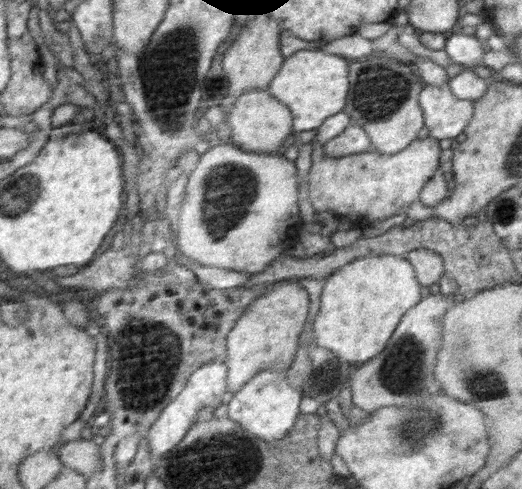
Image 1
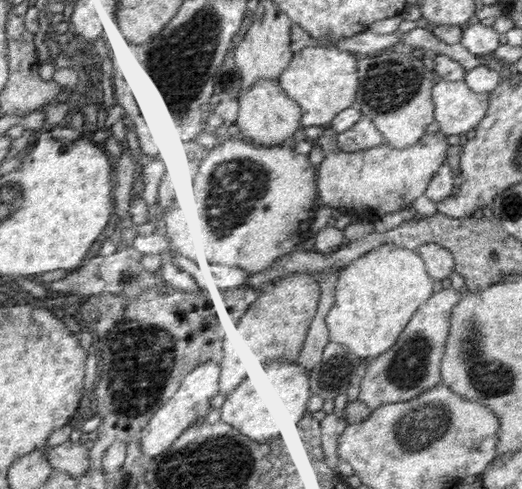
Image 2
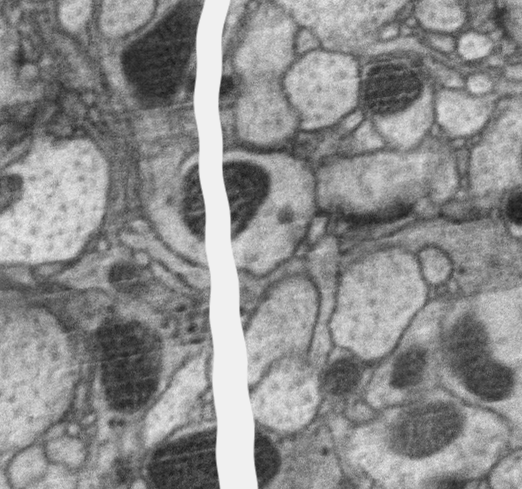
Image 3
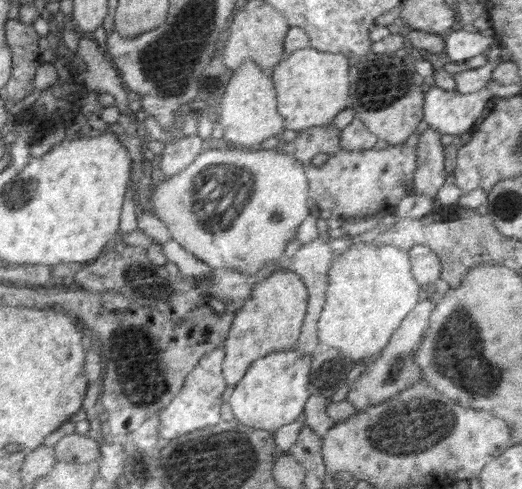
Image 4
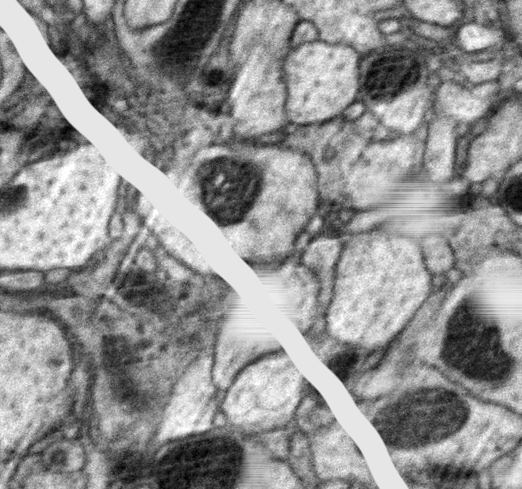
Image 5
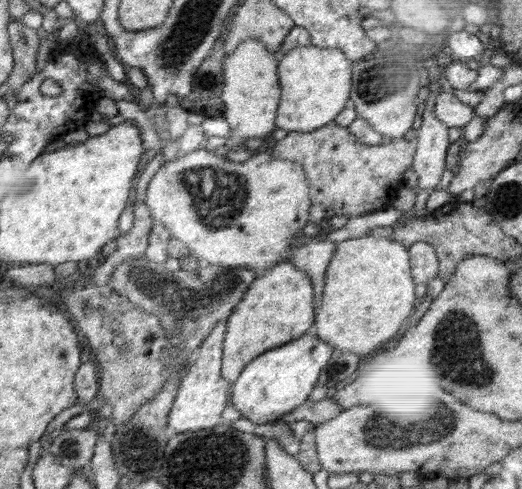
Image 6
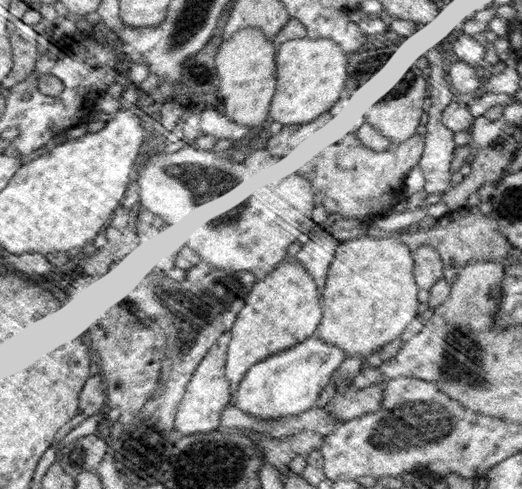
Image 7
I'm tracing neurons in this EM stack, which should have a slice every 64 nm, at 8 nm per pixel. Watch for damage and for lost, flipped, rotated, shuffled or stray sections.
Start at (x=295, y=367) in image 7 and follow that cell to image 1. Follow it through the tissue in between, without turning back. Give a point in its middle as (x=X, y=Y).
(x=268, y=408)

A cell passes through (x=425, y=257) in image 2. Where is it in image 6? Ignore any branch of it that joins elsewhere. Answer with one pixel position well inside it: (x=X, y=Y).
(x=424, y=266)

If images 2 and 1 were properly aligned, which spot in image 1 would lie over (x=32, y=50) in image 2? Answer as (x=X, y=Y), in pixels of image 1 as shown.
(x=34, y=49)

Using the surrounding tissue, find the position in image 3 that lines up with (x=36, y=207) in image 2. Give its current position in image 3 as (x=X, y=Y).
(x=35, y=198)

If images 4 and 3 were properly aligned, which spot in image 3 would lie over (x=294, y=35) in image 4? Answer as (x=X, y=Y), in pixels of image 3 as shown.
(x=306, y=35)

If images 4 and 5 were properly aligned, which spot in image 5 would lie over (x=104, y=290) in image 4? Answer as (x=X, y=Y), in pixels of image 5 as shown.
(x=95, y=297)

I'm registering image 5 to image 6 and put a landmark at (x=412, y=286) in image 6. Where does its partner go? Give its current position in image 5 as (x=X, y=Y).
(x=426, y=276)

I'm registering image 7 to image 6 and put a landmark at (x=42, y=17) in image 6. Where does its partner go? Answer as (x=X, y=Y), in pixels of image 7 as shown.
(x=41, y=16)

